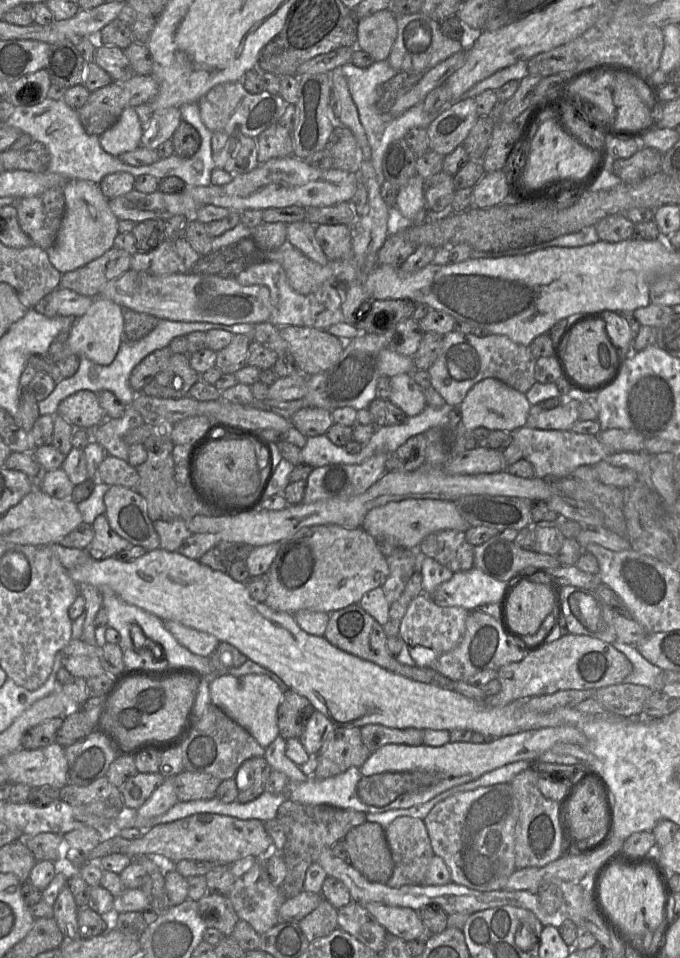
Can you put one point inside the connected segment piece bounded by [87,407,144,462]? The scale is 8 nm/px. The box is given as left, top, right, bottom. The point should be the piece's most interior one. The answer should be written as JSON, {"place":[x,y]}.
{"place":[109,434]}

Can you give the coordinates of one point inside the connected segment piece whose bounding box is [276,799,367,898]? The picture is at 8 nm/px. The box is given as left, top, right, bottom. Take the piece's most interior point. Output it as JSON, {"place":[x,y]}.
{"place":[309,828]}

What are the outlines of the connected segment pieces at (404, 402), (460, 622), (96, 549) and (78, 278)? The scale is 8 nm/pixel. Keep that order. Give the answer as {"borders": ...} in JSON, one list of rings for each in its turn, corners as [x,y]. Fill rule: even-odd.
{"borders":[[[[412,373],[391,377],[391,389],[390,401],[409,417],[420,414],[427,406],[425,390],[416,383]]],[[[425,594],[411,600],[401,621],[399,636],[409,645],[410,655],[417,667],[431,668],[439,655],[451,651],[460,643],[469,613],[462,607],[438,606]]],[[[104,514],[99,515],[91,525],[94,537],[86,548],[90,558],[102,560],[115,557],[121,551],[134,546],[111,529]]],[[[113,247],[88,264],[62,274],[59,287],[91,298],[99,297],[109,281],[131,269],[131,259],[131,253]]]]}

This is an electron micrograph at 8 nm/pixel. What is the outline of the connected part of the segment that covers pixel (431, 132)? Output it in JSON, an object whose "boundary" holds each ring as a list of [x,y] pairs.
{"boundary":[[[475,98],[454,102],[426,128],[430,148],[446,156],[462,145],[478,119]]]}

